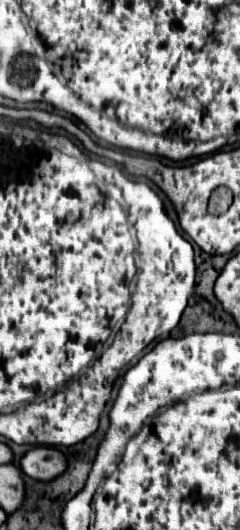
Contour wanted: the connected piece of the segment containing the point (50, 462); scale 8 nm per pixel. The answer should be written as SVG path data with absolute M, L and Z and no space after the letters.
M36 447L20 459L20 469L32 479L50 481L66 469L66 459L54 447Z

